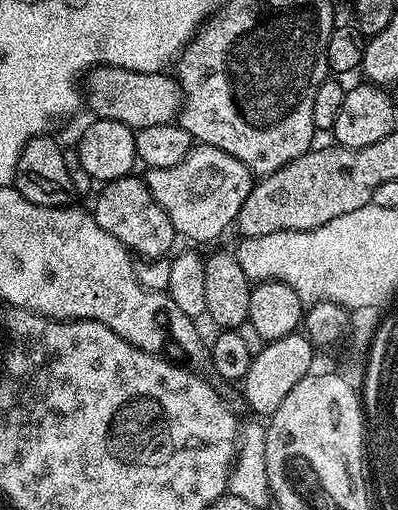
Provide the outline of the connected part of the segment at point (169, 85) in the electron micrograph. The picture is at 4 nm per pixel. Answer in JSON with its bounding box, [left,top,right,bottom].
[82,66,184,129]

